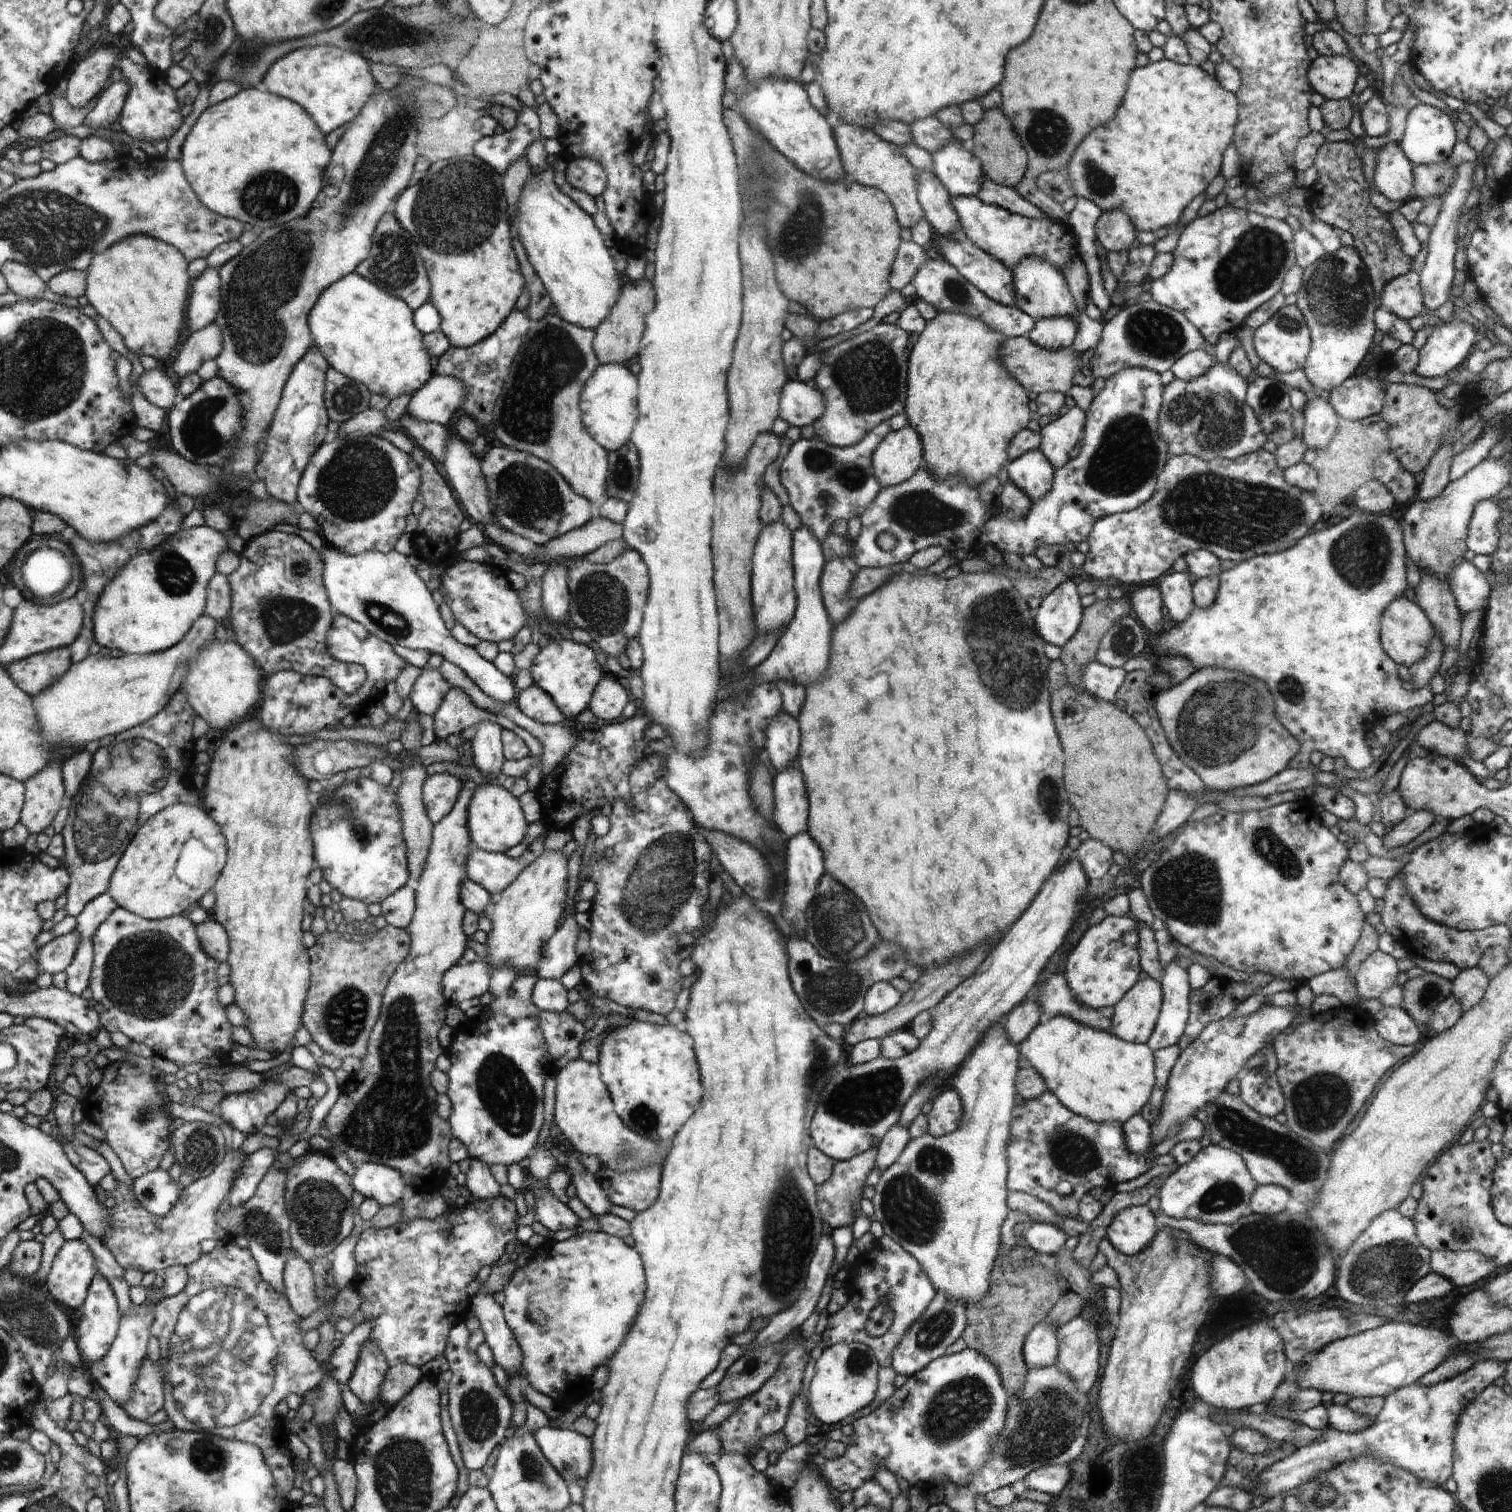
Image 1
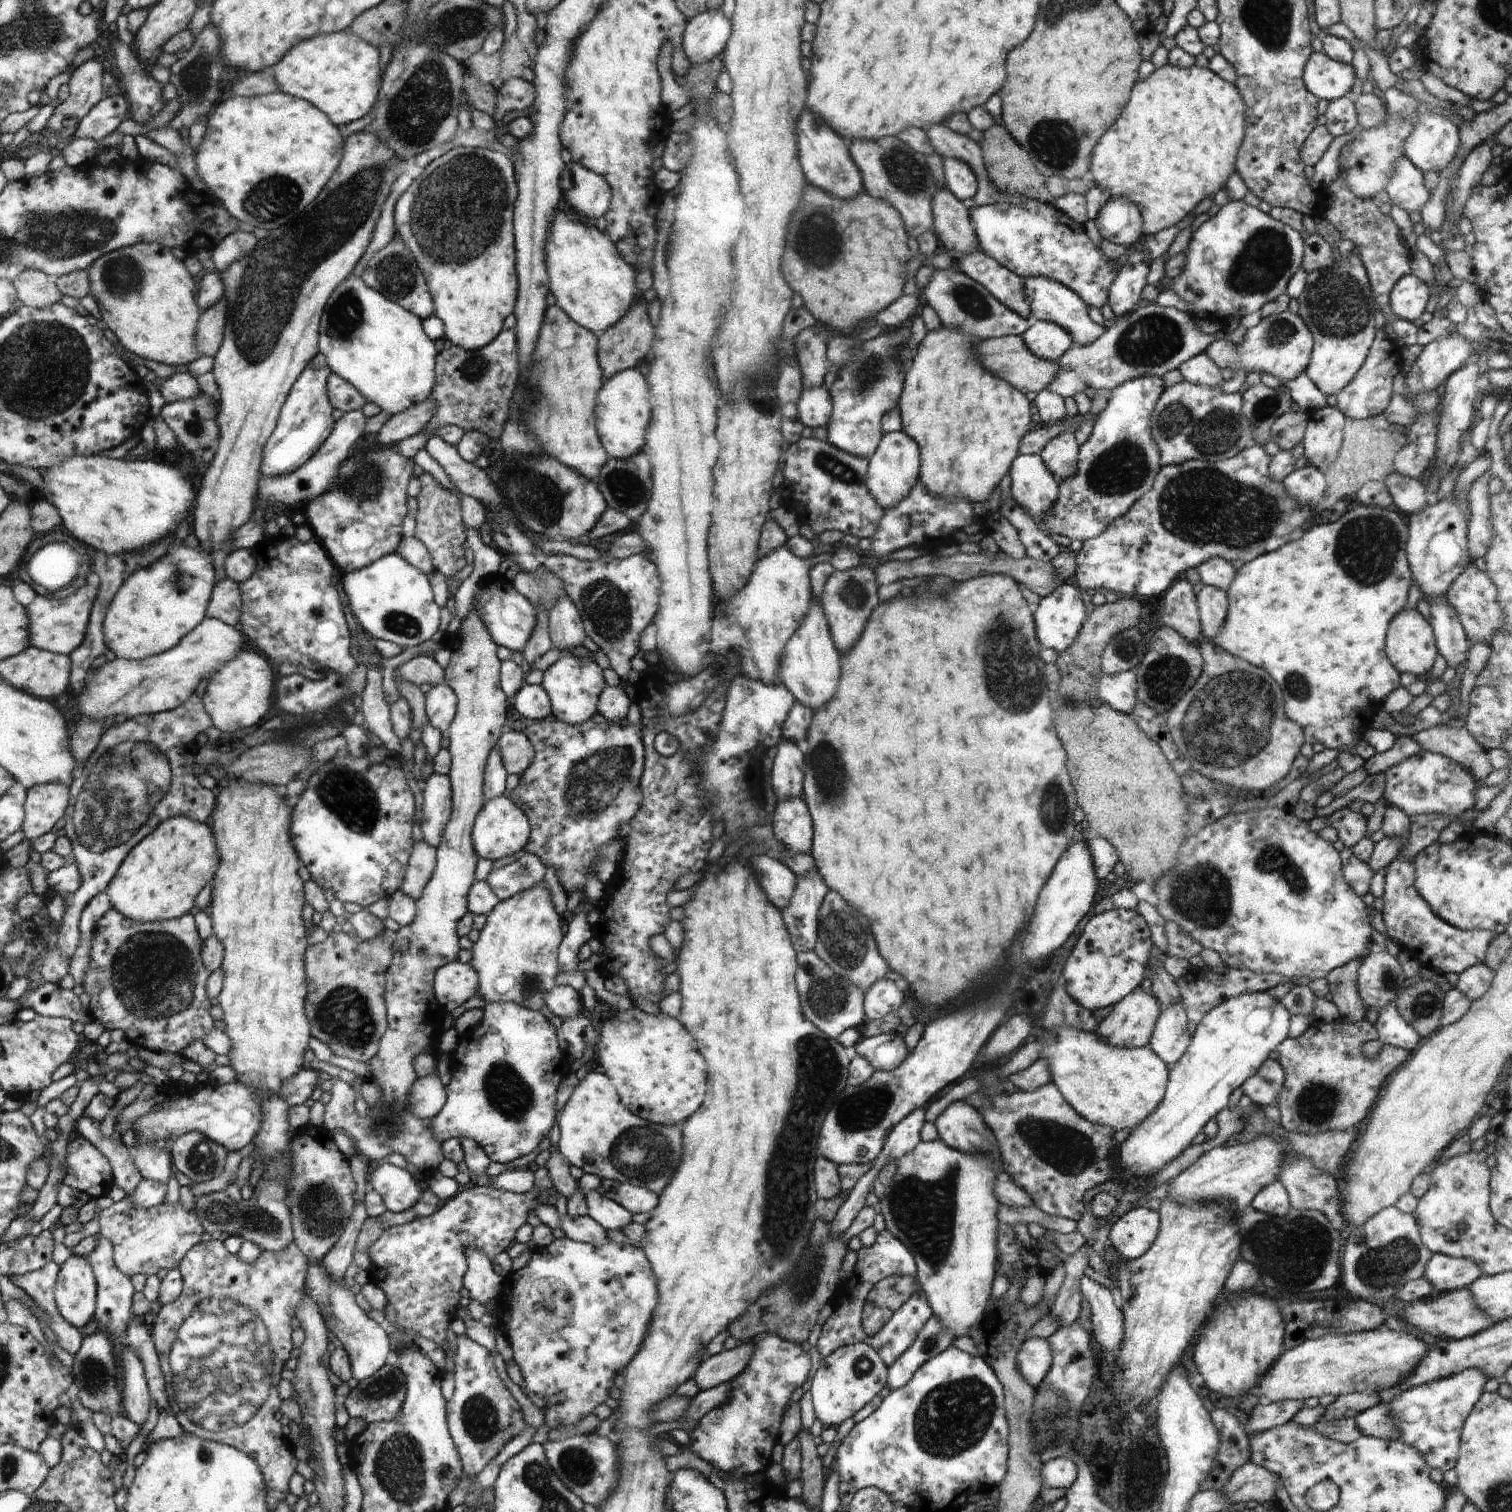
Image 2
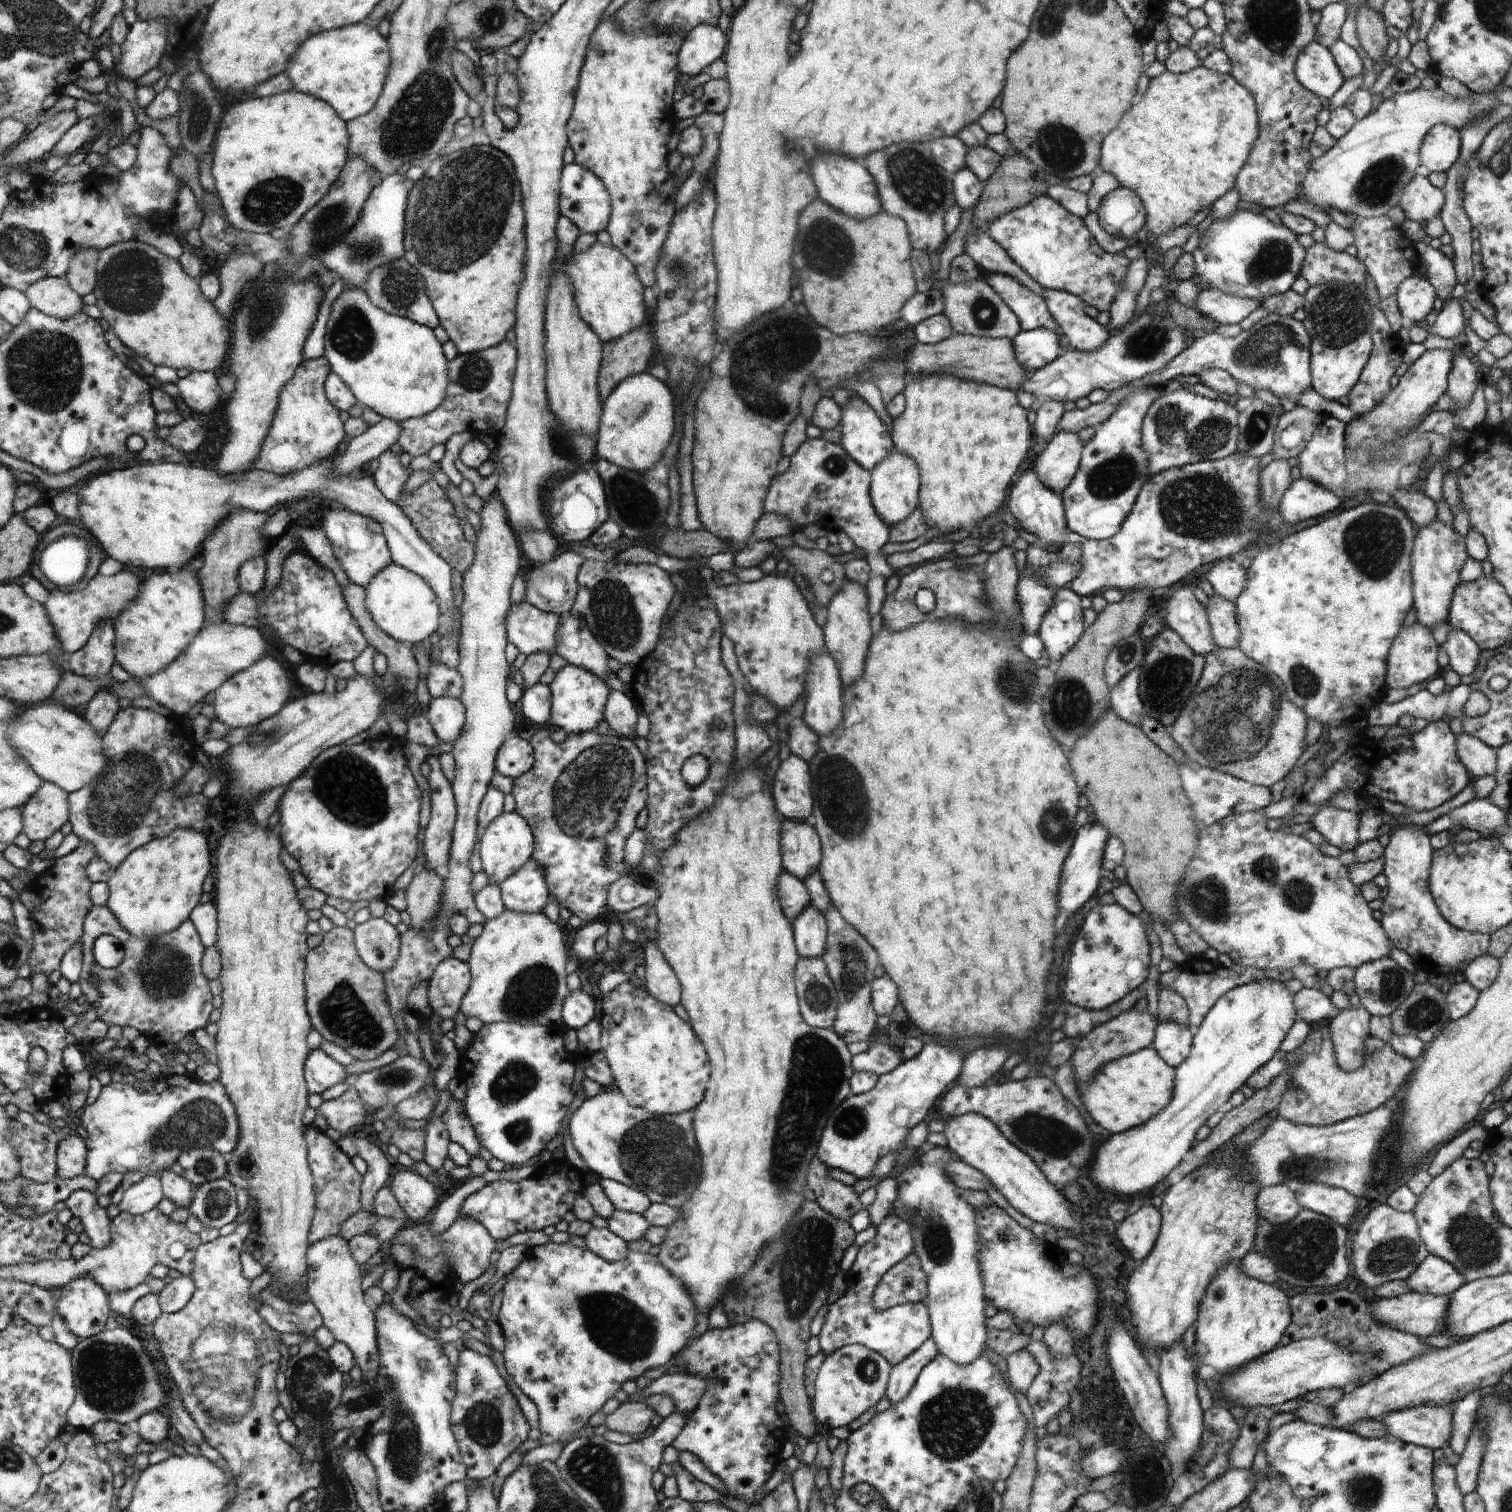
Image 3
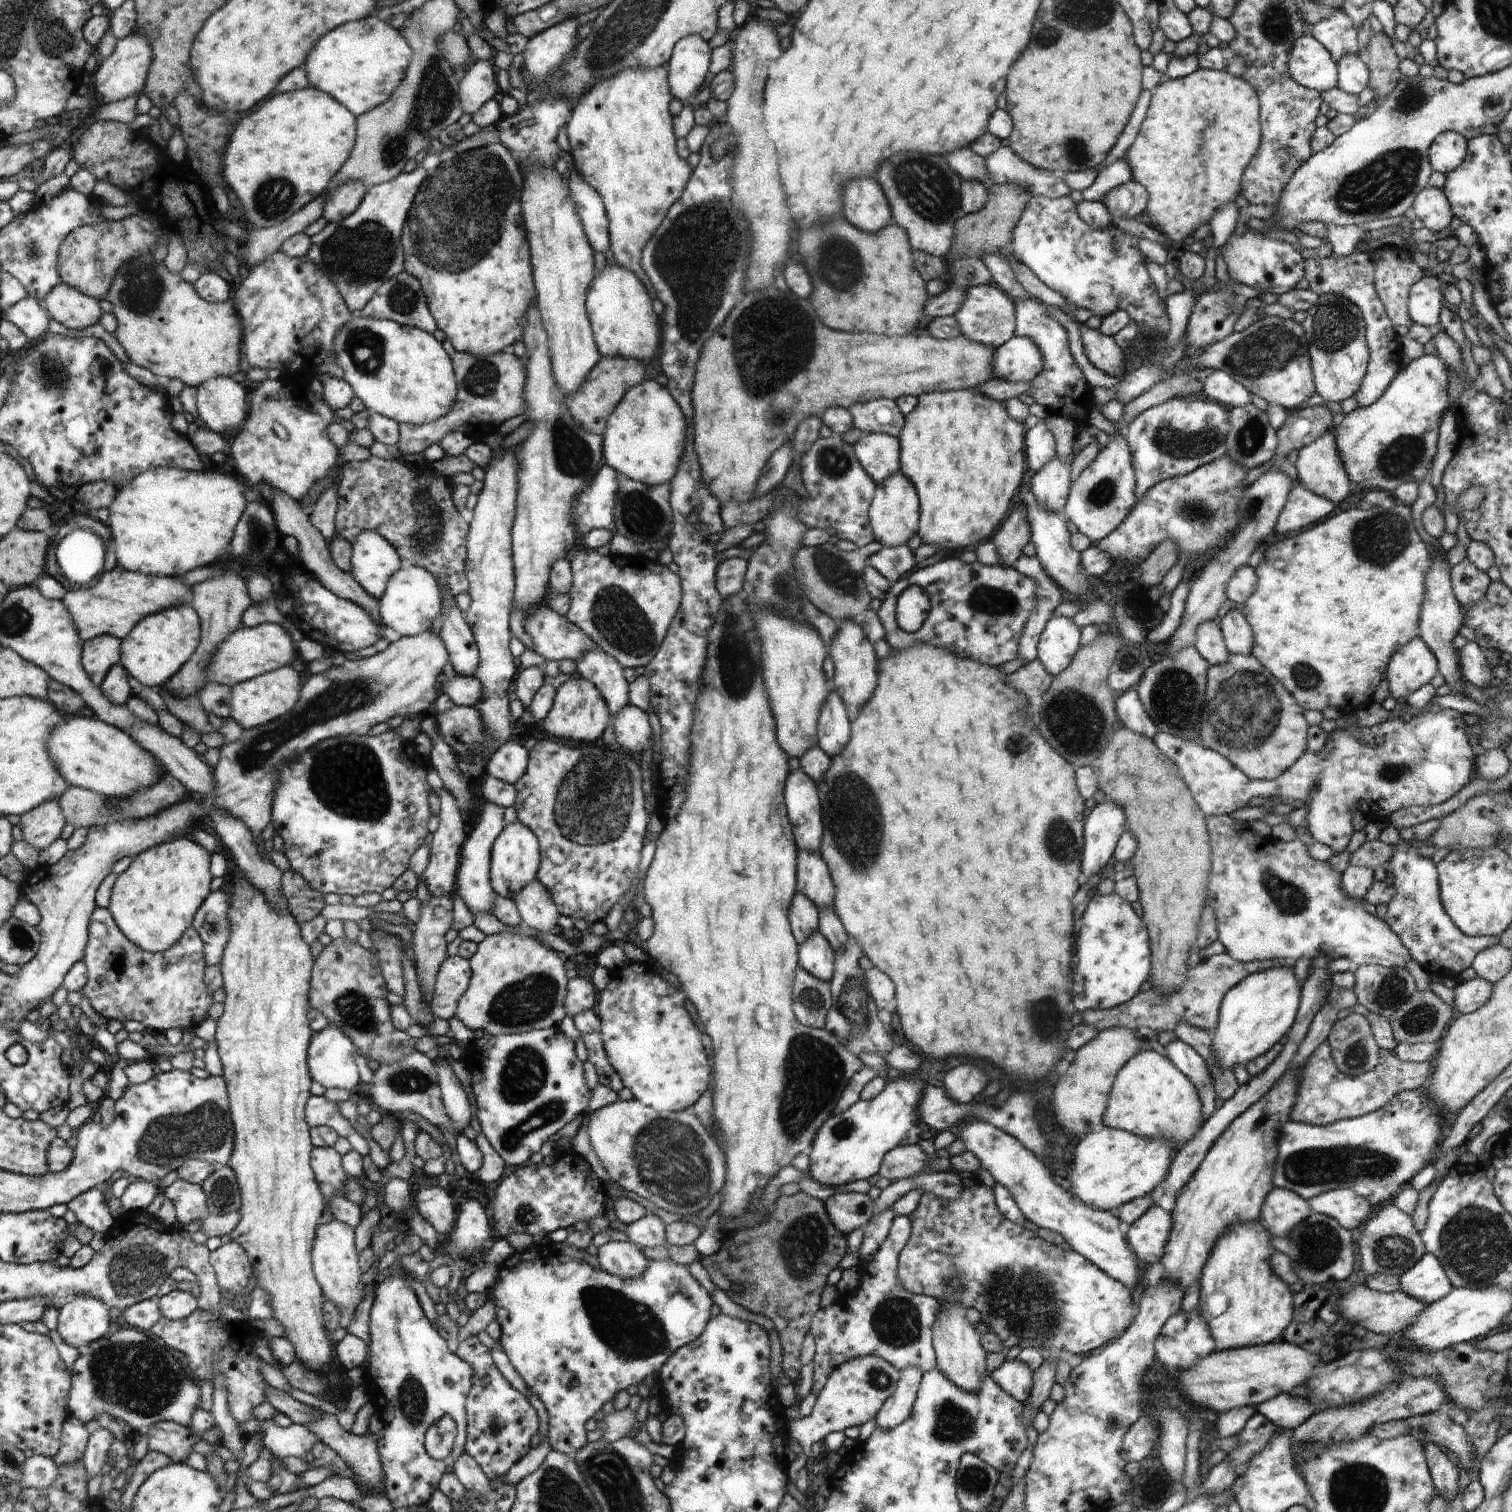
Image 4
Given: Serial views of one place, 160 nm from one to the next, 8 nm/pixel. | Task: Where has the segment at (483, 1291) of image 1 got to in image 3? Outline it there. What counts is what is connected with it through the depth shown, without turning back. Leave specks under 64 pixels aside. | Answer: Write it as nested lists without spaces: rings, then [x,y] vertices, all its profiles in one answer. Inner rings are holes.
[[[459,1214],[440,1236],[441,1249],[444,1256],[452,1264],[452,1270],[458,1273],[459,1280],[465,1284],[484,1274],[491,1266],[490,1254],[501,1247],[490,1233],[475,1218]]]

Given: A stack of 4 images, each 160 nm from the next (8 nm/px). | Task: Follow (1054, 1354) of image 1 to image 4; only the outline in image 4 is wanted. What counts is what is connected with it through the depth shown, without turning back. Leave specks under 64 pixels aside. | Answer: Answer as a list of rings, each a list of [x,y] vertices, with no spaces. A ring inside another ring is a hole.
[[[1020,1356],[1002,1363],[991,1372],[991,1377],[1018,1402],[1025,1403],[1032,1394],[1033,1372],[1020,1360]]]

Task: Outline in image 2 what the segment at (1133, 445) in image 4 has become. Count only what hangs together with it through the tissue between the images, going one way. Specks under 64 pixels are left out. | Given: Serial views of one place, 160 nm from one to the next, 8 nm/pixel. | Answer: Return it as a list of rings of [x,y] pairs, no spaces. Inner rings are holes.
[[[1184,380],[1165,387],[1150,415],[1149,431],[1159,452],[1159,465],[1177,465],[1189,460],[1208,461],[1236,456],[1252,438],[1251,424],[1242,414],[1242,392],[1231,395],[1219,387],[1203,387]]]

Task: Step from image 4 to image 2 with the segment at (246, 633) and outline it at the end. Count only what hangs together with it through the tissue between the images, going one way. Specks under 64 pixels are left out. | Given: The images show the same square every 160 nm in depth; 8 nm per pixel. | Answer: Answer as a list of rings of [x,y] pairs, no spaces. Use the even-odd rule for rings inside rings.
[[[207,614],[172,650],[141,661],[116,658],[94,675],[90,674],[86,684],[73,688],[79,697],[76,707],[83,717],[88,715],[103,721],[117,714],[127,714],[130,718],[173,710],[192,697],[192,692],[204,678],[213,678],[236,659],[242,644],[244,640],[240,630],[223,620],[210,618]]]

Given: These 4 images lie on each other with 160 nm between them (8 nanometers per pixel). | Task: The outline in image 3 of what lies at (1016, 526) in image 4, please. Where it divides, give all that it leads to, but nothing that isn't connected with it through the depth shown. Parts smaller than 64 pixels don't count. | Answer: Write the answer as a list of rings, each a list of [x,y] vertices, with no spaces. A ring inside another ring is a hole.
[[[1002,545],[998,551],[990,554],[990,558],[983,565],[986,576],[985,587],[991,598],[993,609],[997,612],[996,621],[983,623],[982,625],[971,625],[962,619],[956,619],[955,621],[926,621],[918,623],[916,625],[918,628],[910,627],[905,631],[898,632],[891,631],[886,626],[882,627],[880,632],[874,636],[872,644],[870,644],[867,660],[867,662],[870,662],[870,668],[865,668],[866,680],[859,679],[850,687],[846,687],[845,705],[847,709],[850,708],[850,712],[846,714],[846,728],[842,728],[842,732],[834,732],[834,736],[831,733],[826,737],[820,737],[818,752],[808,762],[813,777],[813,796],[818,796],[818,808],[816,808],[816,800],[814,800],[814,811],[811,821],[813,827],[817,829],[823,848],[823,860],[819,873],[826,890],[829,892],[831,904],[836,907],[842,918],[848,924],[851,924],[852,928],[862,933],[862,936],[865,936],[865,939],[870,943],[870,946],[878,952],[878,956],[880,956],[879,962],[882,968],[884,968],[885,974],[894,981],[894,984],[898,984],[898,990],[902,992],[902,1006],[906,1016],[909,1016],[909,1020],[922,1032],[926,1032],[930,1036],[940,1036],[940,1038],[952,1038],[952,1036],[966,1038],[966,1036],[988,1036],[988,1034],[990,1036],[1006,1036],[1006,1038],[1012,1038],[1016,1042],[1020,1042],[1020,1040],[1028,1042],[1028,1040],[1036,1038],[1036,1032],[1040,1028],[1040,1020],[1042,1020],[1042,1014],[1044,1014],[1048,970],[1050,970],[1050,964],[1052,964],[1052,958],[1054,958],[1054,952],[1052,952],[1054,950],[1054,940],[1056,940],[1054,920],[1058,916],[1058,886],[1060,886],[1062,864],[1064,864],[1064,858],[1069,856],[1069,852],[1077,838],[1076,822],[1074,822],[1076,818],[1074,816],[1076,816],[1078,806],[1080,806],[1078,804],[1078,800],[1080,800],[1078,794],[1080,792],[1078,792],[1078,786],[1074,782],[1072,770],[1068,766],[1066,754],[1062,752],[1060,744],[1052,738],[1052,734],[1048,732],[1048,728],[1044,725],[1044,714],[1042,713],[1040,703],[1041,700],[1044,700],[1048,689],[1043,687],[1042,684],[1038,684],[1038,672],[1036,670],[1039,668],[1034,665],[1035,660],[1030,659],[1030,656],[1026,656],[1026,652],[1022,652],[1019,648],[1020,640],[1025,635],[1017,620],[1019,607],[1017,606],[1016,588],[1020,586],[1020,573],[1016,567],[1016,559],[1014,559],[1015,552],[1016,550],[1010,545]],[[970,626],[974,626],[974,628],[970,628]],[[1014,628],[1016,628],[1016,632],[1019,634],[1018,637],[1011,636]]]

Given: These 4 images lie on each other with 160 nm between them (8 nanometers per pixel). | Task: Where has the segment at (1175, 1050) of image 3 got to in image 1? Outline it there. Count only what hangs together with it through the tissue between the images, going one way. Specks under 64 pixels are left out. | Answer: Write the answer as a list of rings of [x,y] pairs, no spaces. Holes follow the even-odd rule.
[[[1167,964],[1161,978],[1163,1003],[1148,1046],[1152,1052],[1177,1045],[1189,1019],[1191,986],[1187,970],[1176,964]]]

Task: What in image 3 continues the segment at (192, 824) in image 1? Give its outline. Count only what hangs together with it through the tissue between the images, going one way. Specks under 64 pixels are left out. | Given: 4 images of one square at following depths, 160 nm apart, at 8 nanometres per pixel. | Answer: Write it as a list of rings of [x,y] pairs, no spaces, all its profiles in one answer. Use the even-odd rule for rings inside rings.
[[[174,829],[167,837],[157,838],[134,851],[110,880],[109,907],[126,930],[139,939],[152,939],[176,931],[200,902],[202,884],[212,870],[210,850],[204,834]]]

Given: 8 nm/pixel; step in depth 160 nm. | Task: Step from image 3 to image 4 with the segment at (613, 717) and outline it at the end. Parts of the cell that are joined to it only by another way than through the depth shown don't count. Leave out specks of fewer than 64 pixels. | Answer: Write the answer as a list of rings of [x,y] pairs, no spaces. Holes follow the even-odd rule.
[[[628,704],[615,714],[613,726],[616,744],[628,752],[642,756],[644,750],[652,746],[652,728],[642,709]]]

